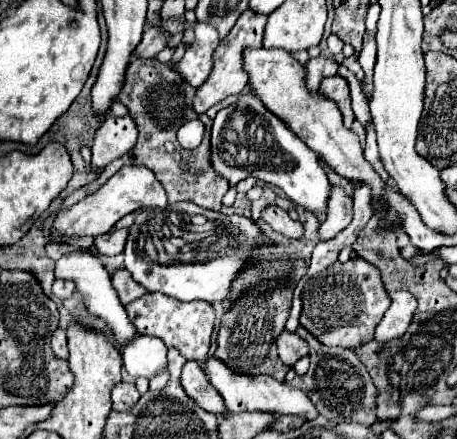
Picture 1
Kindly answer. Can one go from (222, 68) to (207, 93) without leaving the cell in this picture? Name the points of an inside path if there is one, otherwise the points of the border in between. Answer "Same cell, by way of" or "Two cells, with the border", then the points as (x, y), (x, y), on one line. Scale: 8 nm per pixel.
Same cell, by way of (221, 86)

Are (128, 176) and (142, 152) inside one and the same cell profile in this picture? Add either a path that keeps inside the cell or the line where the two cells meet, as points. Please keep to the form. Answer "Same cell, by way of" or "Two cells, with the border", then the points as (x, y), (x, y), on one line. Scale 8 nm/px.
Two cells, with the border (80, 201), (96, 193), (119, 169), (134, 165), (147, 167), (147, 169), (150, 169), (155, 174), (157, 181), (163, 185), (167, 192), (169, 204)

